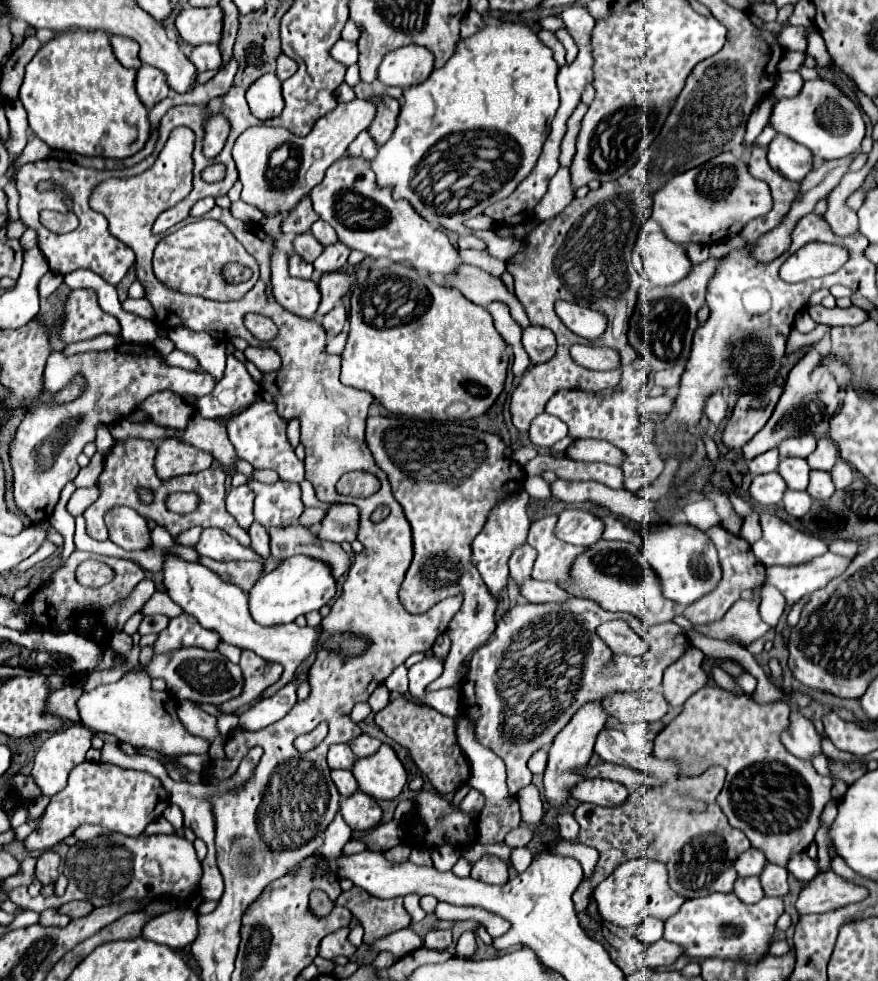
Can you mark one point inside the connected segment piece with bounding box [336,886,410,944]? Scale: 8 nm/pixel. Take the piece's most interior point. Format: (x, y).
(379, 917)

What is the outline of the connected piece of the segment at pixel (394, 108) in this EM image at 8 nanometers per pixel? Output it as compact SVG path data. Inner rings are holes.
M386 94L384 96L372 96L370 100L376 104L376 118L368 126L368 134L376 140L378 146L382 146L392 136L392 132L396 128L400 104L398 104L398 100L394 100Z

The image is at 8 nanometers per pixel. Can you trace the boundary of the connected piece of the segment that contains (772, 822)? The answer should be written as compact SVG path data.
M706 686L686 700L684 710L676 716L656 738L654 756L678 758L686 764L686 770L704 770L714 764L726 770L726 784L716 798L720 810L724 810L728 822L742 830L754 848L762 850L766 860L784 866L792 854L804 852L812 842L816 828L820 826L820 814L830 800L832 780L820 776L812 762L792 756L780 742L780 732L788 726L790 708L784 702L756 704L750 696L734 696L718 686Z

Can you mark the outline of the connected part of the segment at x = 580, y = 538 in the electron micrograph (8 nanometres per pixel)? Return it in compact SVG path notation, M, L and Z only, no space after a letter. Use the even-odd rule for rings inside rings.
M566 508L560 512L556 522L556 536L574 546L590 546L602 538L604 524L598 516L578 510Z

